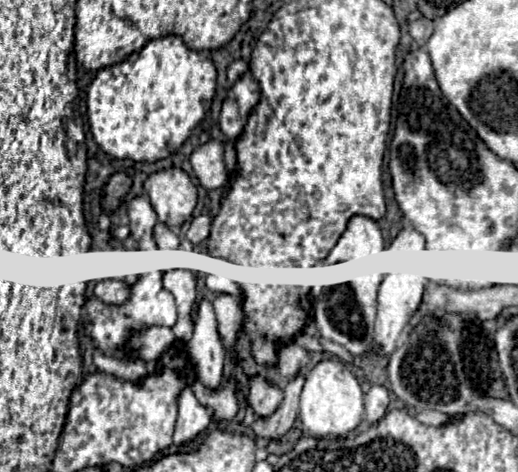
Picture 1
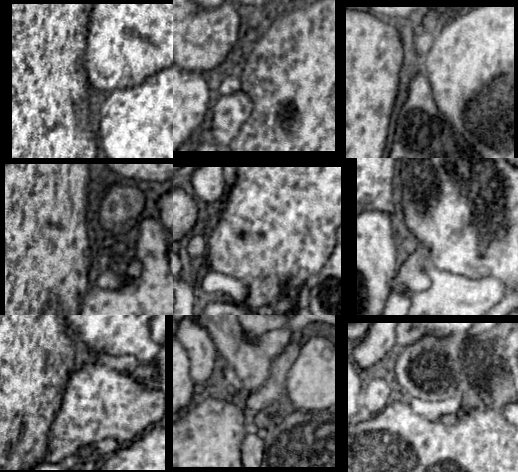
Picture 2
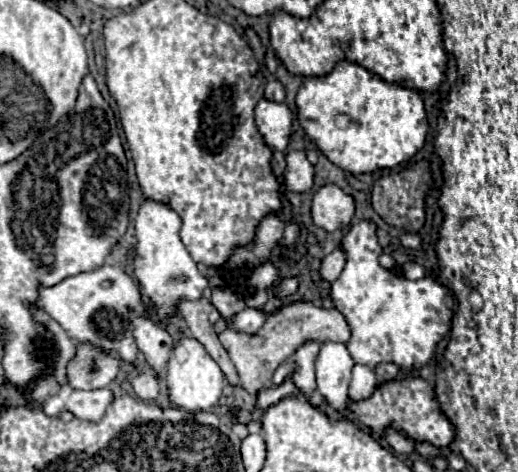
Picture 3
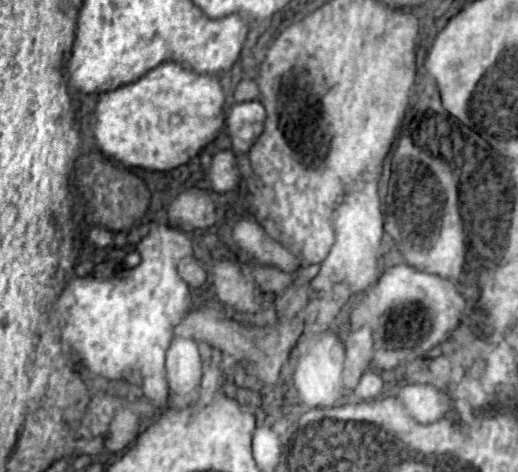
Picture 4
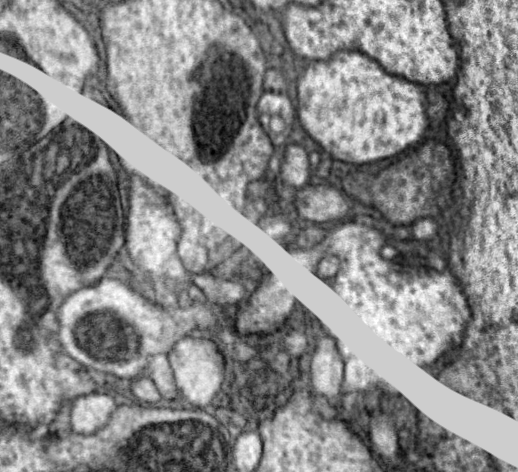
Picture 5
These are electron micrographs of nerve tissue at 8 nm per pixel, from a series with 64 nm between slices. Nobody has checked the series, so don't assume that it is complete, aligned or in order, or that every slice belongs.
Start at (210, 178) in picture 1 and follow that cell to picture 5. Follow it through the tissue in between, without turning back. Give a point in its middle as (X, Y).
(294, 163)

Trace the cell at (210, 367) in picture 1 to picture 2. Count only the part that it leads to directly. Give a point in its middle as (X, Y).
(202, 353)

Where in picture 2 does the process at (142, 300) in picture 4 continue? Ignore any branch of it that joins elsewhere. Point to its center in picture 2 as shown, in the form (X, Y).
(112, 318)

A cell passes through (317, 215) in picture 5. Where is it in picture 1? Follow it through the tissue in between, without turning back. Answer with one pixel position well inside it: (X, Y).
(172, 195)

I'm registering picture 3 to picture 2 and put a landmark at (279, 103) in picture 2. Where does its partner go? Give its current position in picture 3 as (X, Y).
(228, 110)

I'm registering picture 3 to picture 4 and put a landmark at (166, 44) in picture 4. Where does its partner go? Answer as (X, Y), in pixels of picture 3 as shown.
(351, 44)

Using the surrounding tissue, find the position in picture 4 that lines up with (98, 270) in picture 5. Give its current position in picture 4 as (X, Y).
(409, 256)

